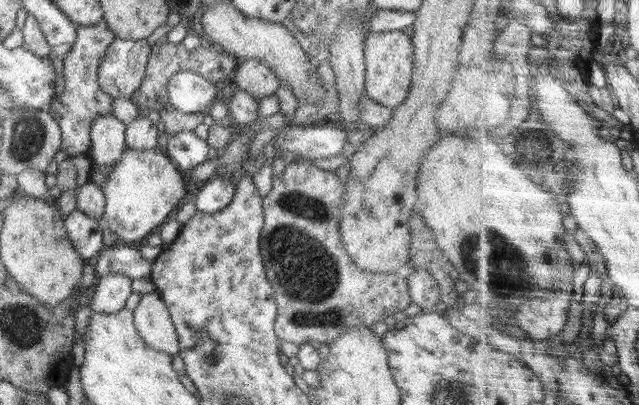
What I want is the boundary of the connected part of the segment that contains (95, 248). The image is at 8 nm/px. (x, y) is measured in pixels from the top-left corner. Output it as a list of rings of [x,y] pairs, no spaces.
[[[77,208],[64,217],[64,227],[68,239],[72,242],[76,252],[86,261],[91,257],[96,257],[106,246],[102,242],[104,226],[104,223],[86,215]]]

